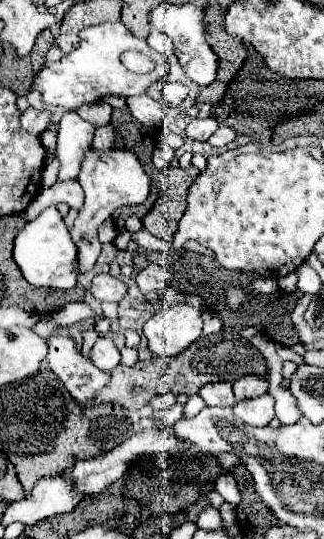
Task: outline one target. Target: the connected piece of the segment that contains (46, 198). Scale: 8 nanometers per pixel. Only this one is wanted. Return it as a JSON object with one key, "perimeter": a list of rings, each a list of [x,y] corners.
{"perimeter":[[[77,180],[72,183],[56,183],[50,189],[40,191],[32,203],[20,213],[26,221],[32,221],[38,217],[38,213],[48,207],[48,205],[58,205],[58,203],[68,203],[69,207],[74,209],[79,203],[84,202],[84,191]]]}

